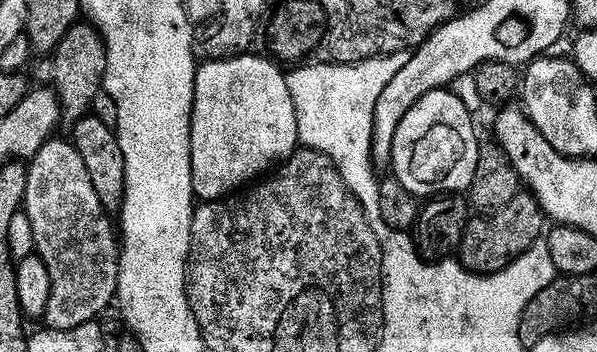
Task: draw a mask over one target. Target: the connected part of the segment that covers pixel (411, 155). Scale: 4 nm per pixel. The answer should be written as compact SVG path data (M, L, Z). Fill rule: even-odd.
M452 90L432 91L423 96L399 121L399 129L393 142L391 171L407 190L418 197L437 197L442 193L465 193L473 184L475 169L479 165L481 143L477 139L475 116L466 109L463 101L455 97Z

